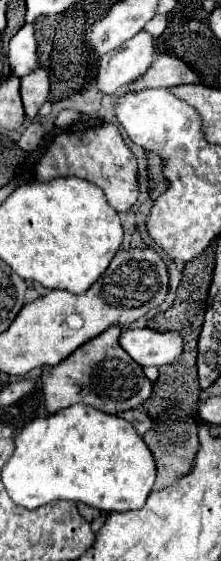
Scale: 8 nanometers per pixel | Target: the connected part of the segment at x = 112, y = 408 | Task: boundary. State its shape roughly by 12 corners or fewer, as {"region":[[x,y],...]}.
{"region":[[109,327],[45,365],[45,407],[139,407],[153,383]]}

